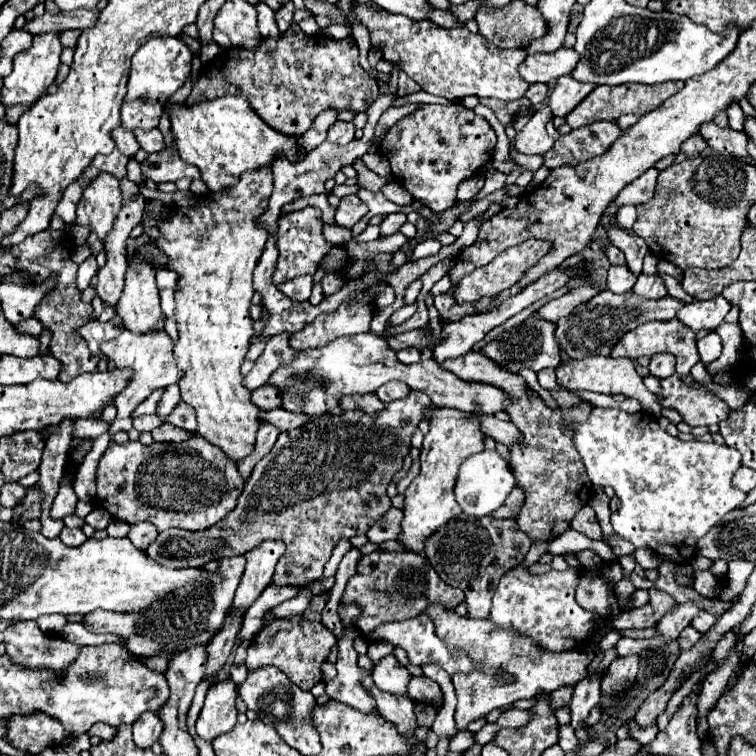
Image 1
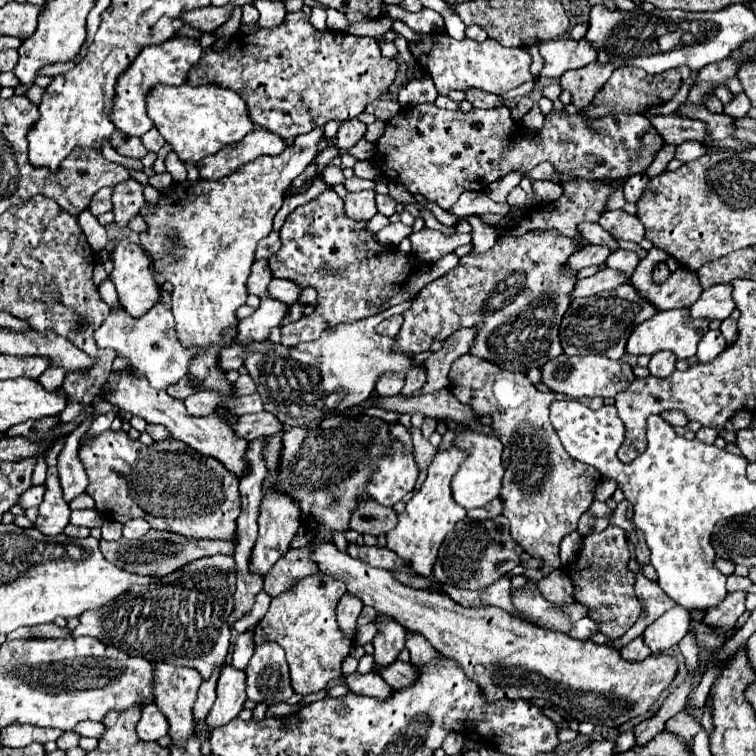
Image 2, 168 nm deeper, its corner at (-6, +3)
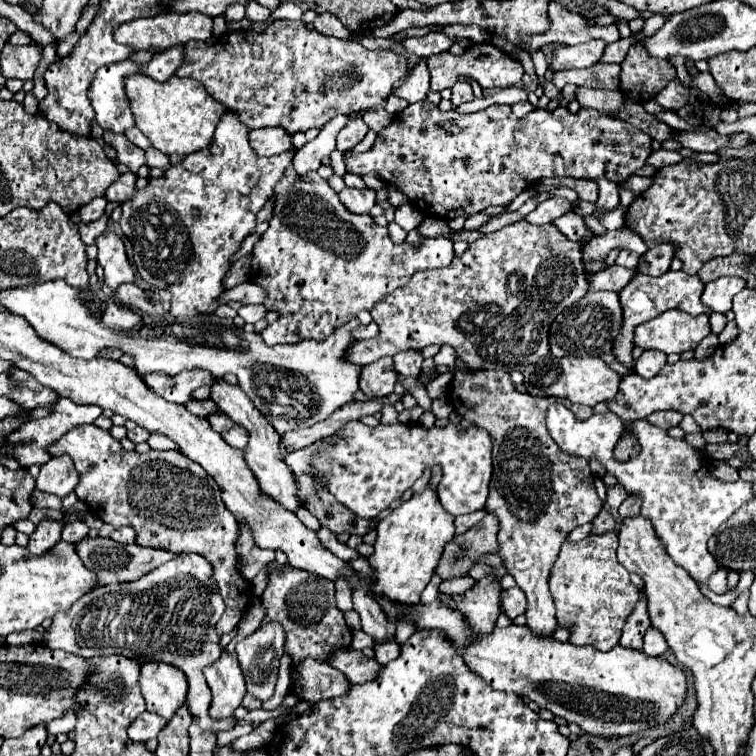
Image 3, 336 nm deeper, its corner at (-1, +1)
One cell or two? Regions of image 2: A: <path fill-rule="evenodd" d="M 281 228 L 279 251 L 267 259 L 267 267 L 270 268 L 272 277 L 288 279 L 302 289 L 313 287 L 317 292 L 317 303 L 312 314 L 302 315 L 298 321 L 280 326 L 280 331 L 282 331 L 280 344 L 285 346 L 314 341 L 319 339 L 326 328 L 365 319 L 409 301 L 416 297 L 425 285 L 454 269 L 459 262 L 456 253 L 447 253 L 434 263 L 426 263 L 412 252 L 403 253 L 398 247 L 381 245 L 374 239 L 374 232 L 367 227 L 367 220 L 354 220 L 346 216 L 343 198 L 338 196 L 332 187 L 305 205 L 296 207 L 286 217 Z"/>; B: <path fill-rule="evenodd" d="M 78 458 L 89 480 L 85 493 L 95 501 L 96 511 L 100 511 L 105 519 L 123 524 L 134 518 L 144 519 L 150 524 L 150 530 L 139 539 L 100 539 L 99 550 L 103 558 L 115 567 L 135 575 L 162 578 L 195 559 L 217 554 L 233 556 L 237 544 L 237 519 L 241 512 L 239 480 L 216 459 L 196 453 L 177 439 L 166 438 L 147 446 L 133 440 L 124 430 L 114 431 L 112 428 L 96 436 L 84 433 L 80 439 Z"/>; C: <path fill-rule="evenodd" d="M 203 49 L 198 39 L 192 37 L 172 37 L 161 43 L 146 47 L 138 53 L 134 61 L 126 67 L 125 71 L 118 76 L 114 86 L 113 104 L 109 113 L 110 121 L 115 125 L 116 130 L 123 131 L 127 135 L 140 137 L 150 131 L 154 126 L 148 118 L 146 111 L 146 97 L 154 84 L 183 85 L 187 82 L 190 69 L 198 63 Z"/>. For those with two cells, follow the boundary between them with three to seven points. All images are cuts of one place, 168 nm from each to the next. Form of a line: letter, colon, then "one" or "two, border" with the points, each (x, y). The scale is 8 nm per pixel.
A: one
B: two, border (150, 528), (167, 530), (181, 534), (185, 538), (223, 539), (230, 541), (235, 537)
C: one

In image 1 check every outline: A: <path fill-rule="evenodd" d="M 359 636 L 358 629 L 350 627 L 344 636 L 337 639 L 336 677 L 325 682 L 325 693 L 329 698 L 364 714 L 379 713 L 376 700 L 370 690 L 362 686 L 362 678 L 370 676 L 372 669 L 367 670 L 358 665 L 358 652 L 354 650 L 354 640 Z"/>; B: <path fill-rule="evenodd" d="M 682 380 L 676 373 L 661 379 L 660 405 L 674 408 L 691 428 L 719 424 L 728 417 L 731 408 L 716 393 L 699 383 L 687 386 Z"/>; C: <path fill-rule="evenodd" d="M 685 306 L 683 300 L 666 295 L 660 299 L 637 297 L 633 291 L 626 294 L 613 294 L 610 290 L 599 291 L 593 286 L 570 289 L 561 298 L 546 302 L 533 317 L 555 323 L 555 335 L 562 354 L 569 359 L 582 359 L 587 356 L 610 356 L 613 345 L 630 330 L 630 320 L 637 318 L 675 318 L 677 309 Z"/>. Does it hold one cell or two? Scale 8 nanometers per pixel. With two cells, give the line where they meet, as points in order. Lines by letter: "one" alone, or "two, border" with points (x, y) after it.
A: one
B: one
C: two, border (599, 291), (591, 298), (581, 302), (567, 316), (561, 317), (556, 323)

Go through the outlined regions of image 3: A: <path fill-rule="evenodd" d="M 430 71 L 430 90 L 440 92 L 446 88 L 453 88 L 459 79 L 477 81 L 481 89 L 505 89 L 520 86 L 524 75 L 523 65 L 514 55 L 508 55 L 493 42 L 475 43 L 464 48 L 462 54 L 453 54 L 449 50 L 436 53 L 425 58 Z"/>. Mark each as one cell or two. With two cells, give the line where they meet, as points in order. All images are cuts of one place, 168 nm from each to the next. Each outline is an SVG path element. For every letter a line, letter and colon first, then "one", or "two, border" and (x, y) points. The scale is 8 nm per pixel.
A: one

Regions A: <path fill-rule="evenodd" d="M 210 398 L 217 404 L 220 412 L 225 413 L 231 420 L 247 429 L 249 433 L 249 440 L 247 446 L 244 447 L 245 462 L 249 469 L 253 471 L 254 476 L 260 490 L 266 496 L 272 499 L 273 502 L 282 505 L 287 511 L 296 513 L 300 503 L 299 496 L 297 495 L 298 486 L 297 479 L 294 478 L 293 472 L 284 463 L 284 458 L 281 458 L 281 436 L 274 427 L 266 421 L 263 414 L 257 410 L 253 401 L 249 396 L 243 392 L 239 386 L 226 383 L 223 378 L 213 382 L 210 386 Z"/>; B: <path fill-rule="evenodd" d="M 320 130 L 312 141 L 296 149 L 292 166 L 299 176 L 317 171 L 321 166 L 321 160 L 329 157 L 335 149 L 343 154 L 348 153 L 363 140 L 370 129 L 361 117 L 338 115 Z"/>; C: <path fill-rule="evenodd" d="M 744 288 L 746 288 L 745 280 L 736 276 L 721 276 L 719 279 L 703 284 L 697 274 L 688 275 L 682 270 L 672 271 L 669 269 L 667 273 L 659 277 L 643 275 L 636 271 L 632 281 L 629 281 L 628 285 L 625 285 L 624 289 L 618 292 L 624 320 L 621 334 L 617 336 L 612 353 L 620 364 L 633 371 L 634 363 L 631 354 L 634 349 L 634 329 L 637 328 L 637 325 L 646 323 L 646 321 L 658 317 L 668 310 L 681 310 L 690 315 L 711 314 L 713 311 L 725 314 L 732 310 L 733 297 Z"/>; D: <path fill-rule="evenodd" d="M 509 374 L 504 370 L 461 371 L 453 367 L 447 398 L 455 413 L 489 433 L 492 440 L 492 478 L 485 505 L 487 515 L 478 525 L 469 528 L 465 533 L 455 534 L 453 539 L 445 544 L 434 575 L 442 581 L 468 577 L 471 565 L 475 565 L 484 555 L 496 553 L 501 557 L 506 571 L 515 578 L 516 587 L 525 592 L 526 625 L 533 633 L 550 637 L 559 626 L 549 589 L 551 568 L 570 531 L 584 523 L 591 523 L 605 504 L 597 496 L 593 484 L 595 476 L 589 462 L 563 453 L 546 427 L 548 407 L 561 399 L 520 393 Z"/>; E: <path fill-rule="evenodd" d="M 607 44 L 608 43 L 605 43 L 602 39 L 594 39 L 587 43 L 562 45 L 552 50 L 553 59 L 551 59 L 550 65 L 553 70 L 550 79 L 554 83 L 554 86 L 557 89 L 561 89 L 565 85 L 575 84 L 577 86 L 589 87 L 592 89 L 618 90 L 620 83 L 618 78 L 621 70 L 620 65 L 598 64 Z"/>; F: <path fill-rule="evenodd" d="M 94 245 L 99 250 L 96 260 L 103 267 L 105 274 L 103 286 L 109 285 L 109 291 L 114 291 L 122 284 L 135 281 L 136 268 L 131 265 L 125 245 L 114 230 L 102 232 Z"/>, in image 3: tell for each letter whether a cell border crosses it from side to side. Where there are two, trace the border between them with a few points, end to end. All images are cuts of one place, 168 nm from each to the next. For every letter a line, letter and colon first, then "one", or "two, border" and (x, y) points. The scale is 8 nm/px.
A: one
B: two, border (352, 116), (336, 135), (336, 148)
C: two, border (704, 284), (700, 300), (712, 311)
D: two, border (488, 512), (491, 512), (497, 518), (499, 524), (497, 553)
E: two, border (597, 64), (581, 69), (558, 70), (551, 73)
F: one

